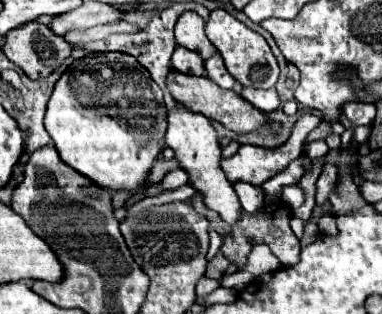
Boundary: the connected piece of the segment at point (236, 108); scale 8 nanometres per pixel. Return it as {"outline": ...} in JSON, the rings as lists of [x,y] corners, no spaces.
{"outline":[[[171,70],[167,74],[167,80],[165,82],[167,82],[167,90],[171,92],[171,96],[177,102],[189,106],[189,110],[195,110],[195,112],[205,114],[211,120],[219,120],[229,130],[235,130],[235,132],[253,132],[255,128],[259,128],[265,122],[265,116],[253,104],[249,104],[245,98],[241,98],[233,90],[219,88],[207,76],[191,76],[191,74],[183,74],[183,72]]]}

